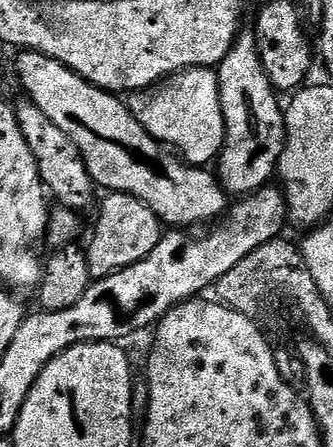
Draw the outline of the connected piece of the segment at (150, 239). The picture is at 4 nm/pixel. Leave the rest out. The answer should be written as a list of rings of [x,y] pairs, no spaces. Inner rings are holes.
[[[120,191],[102,196],[103,204],[99,207],[99,220],[95,223],[95,232],[91,235],[91,244],[86,244],[89,273],[92,280],[104,279],[122,267],[141,261],[153,249],[157,249],[160,239],[165,234],[164,224],[137,197]]]

